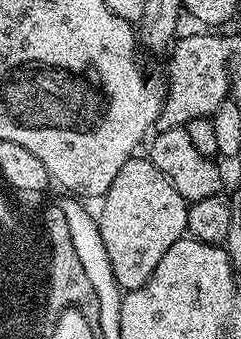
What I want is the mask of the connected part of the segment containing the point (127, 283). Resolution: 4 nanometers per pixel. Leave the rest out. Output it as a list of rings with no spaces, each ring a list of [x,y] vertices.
[[[134,157],[129,159],[119,173],[115,173],[115,181],[107,189],[107,193],[100,200],[101,213],[96,216],[99,233],[103,237],[103,246],[107,249],[108,260],[111,261],[111,270],[114,273],[115,281],[118,282],[122,292],[134,291],[139,289],[155,273],[155,265],[159,265],[163,253],[175,245],[186,234],[187,213],[189,212],[189,203],[155,169],[153,162],[148,157]]]

